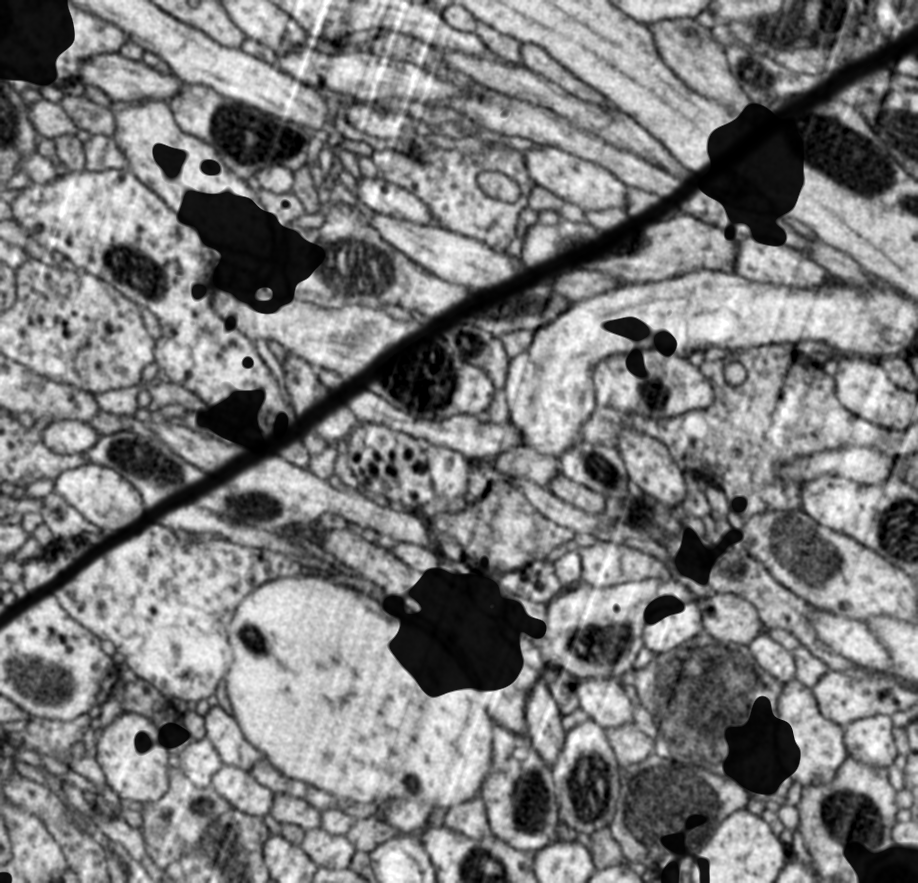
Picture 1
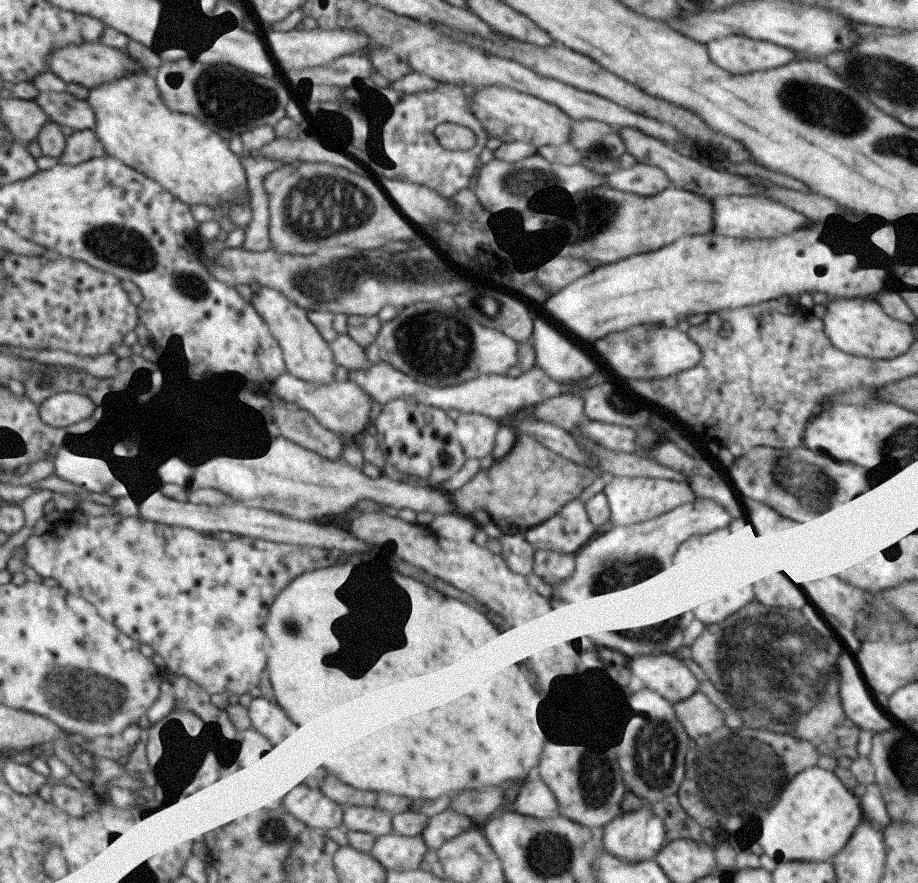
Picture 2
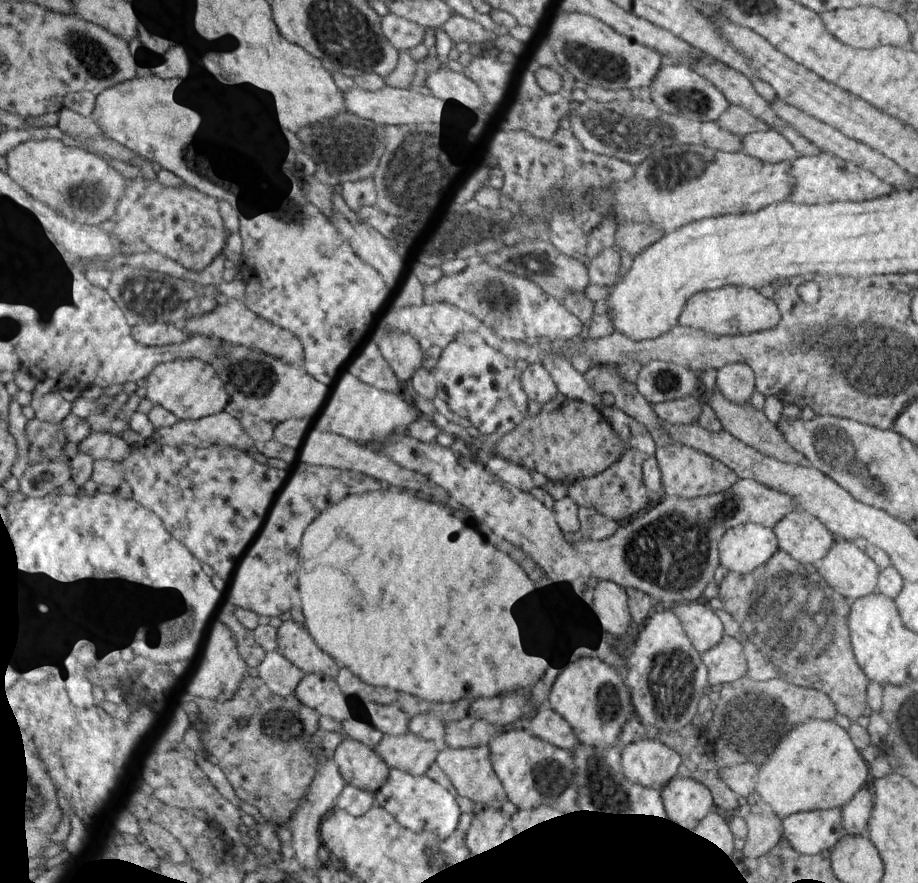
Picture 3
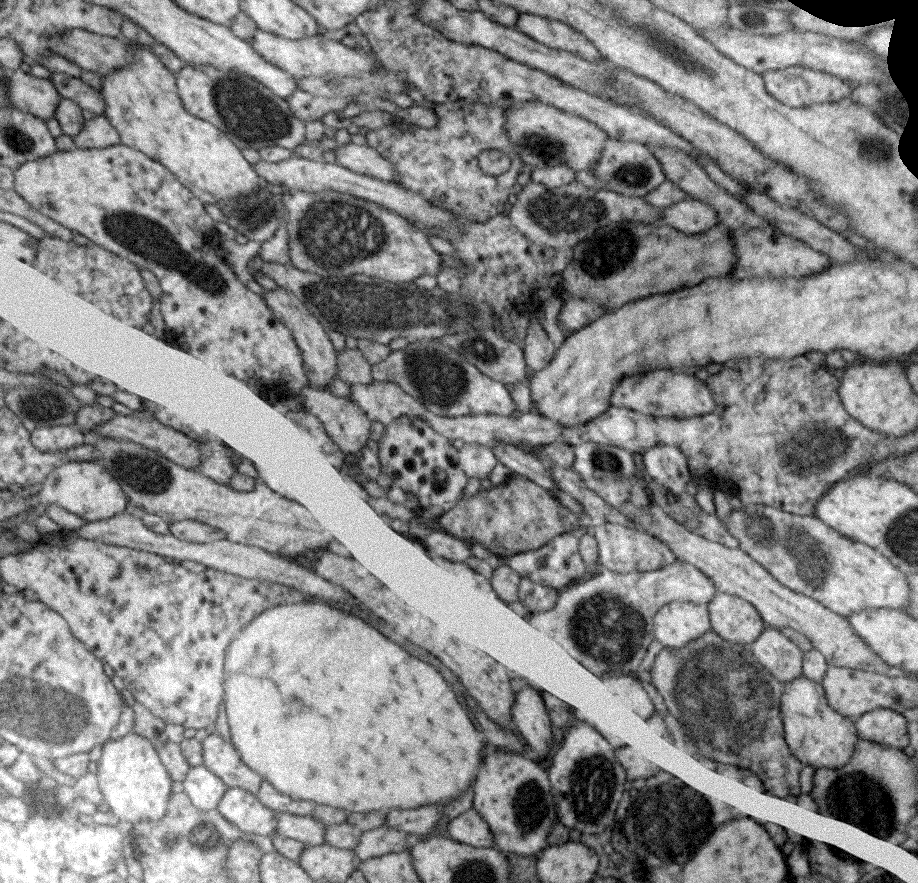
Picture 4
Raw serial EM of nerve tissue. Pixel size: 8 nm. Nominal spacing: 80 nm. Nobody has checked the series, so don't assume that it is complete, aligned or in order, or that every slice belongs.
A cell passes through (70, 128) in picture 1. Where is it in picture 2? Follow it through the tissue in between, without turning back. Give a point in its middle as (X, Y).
(24, 119)

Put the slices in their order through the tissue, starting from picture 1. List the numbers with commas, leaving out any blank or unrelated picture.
1, 2, 4, 3

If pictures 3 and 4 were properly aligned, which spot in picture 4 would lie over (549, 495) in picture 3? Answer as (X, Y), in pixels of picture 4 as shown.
(490, 565)

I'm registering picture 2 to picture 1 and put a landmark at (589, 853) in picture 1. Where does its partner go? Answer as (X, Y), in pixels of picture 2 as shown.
(658, 827)

